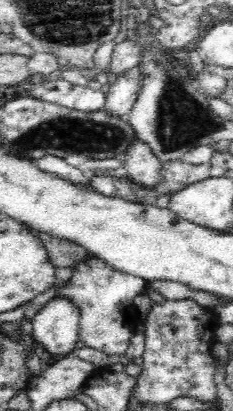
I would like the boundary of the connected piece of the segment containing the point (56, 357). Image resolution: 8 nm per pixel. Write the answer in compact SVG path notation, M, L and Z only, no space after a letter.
M51 299L33 318L32 335L46 349L42 369L31 378L40 378L46 367L73 355L76 349L78 312L65 300Z

